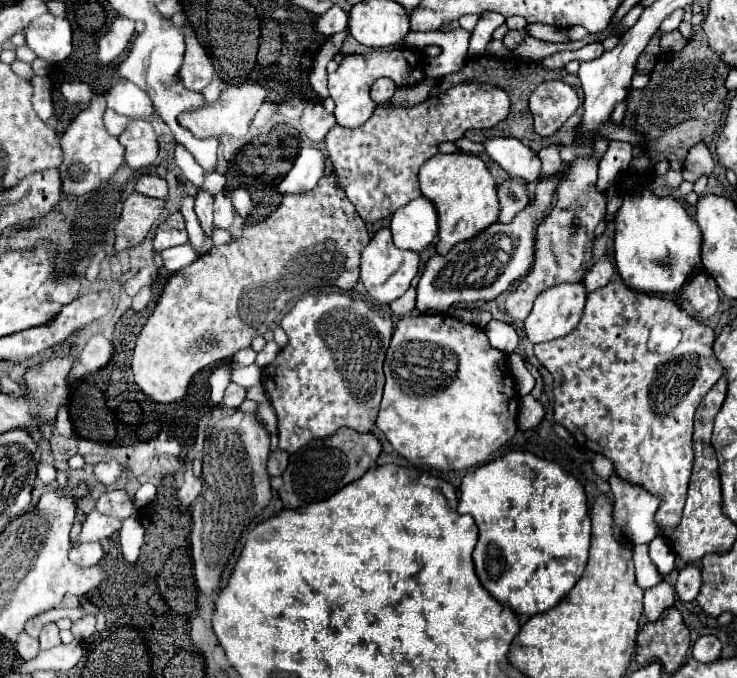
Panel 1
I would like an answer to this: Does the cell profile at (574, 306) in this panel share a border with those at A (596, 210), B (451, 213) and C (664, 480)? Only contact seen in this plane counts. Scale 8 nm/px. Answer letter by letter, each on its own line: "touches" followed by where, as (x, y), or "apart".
A: touches (544, 291)
B: apart
C: touches (572, 329)

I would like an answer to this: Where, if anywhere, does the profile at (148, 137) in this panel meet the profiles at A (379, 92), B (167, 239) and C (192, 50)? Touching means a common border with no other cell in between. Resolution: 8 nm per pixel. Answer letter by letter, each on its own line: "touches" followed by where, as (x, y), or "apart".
A: apart
B: apart
C: apart

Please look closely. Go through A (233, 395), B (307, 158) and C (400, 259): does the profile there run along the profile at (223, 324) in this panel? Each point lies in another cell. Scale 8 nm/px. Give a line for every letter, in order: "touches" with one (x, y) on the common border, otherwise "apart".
A: apart
B: touches (305, 191)
C: touches (359, 259)

